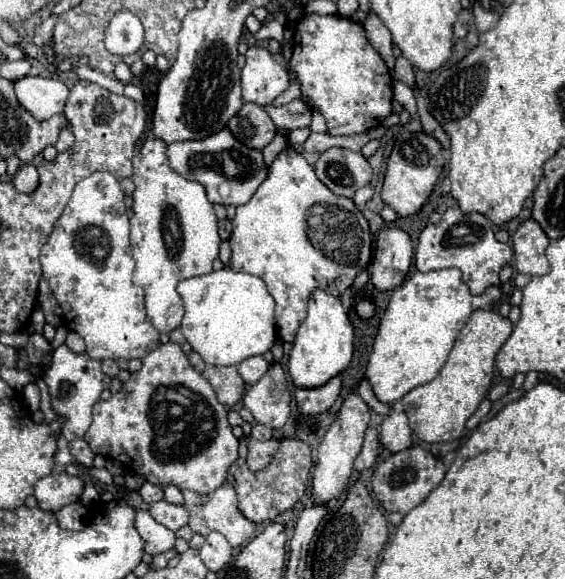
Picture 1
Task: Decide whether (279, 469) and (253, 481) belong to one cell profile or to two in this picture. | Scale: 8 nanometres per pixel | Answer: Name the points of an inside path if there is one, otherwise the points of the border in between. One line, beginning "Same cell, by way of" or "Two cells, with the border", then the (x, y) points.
Same cell, by way of (254, 483)

